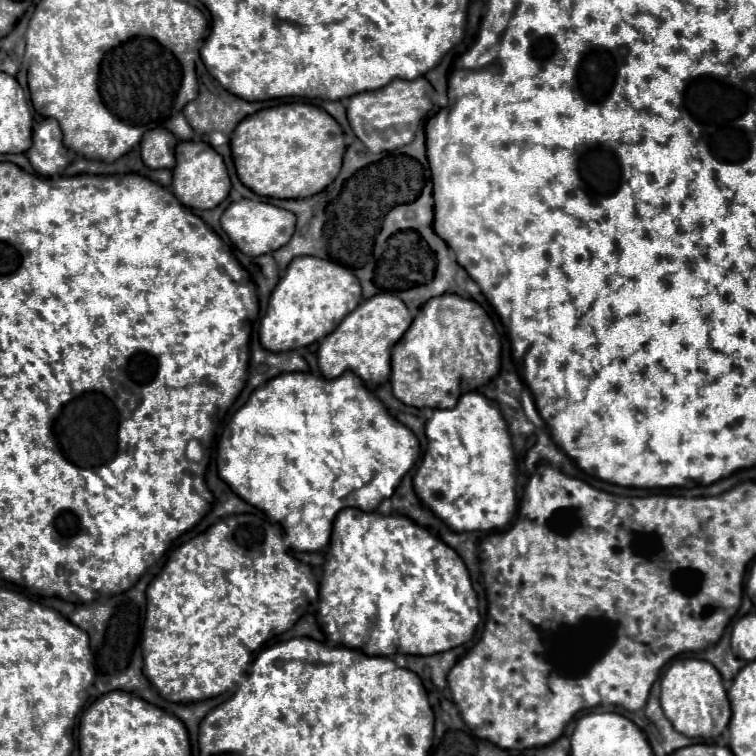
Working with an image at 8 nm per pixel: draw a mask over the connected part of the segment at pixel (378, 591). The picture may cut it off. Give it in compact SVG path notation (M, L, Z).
M344 508L338 512L336 520L334 520L334 530L332 530L332 538L330 538L330 552L328 552L328 560L324 564L324 578L319 589L320 606L317 612L318 625L324 630L328 639L360 650L364 654L370 656L394 656L394 654L430 656L438 654L438 652L446 652L450 648L456 648L468 640L472 640L474 632L480 623L480 614L478 611L478 598L472 582L470 582L470 574L462 562L462 558L448 546L444 544L440 538L432 536L426 528L422 528L420 524L416 524L414 520L400 516L400 514L378 514L378 512L362 512L358 508Z

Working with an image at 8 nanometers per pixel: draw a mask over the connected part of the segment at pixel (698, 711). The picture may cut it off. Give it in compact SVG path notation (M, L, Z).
M678 658L662 678L660 702L672 726L690 738L716 738L728 726L732 710L720 672L706 660Z

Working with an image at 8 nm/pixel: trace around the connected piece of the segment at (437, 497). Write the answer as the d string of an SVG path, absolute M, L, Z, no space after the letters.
M478 392L462 394L458 404L450 410L436 410L426 424L428 446L422 464L414 476L414 490L420 500L440 518L448 522L454 532L496 530L504 528L516 514L516 478L514 478L514 454L508 434L508 426L494 400Z

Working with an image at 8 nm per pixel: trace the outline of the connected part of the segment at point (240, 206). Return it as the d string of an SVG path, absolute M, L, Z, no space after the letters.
M242 198L238 202L232 202L224 210L220 224L238 250L242 250L248 256L262 256L262 254L274 252L290 242L290 238L294 234L294 226L296 226L296 216L274 204Z

